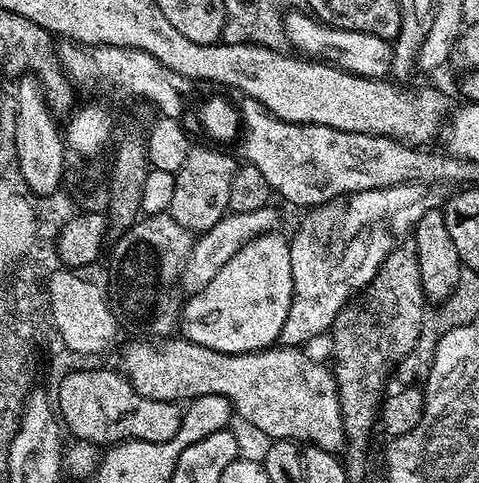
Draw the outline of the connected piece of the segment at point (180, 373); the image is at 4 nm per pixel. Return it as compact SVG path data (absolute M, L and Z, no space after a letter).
M136 338L123 345L124 365L122 371L128 380L146 398L154 398L158 402L187 402L202 394L222 394L232 403L233 413L240 416L252 428L257 428L269 441L291 440L307 442L315 448L327 452L343 453L345 439L342 410L339 408L339 390L333 376L333 369L326 363L319 364L311 360L306 351L299 347L273 346L259 352L242 352L239 356L231 356L229 352L210 350L206 346L198 346L183 338L168 338L157 342L147 338Z

